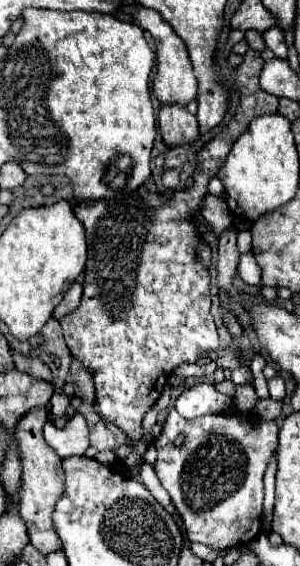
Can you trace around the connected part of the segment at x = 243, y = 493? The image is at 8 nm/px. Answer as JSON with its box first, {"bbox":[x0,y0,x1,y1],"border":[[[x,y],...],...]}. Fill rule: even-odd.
{"bbox":[154,409,278,549],"border":[[[168,409],[168,417],[166,417],[166,423],[162,427],[162,433],[156,437],[154,441],[156,449],[158,449],[158,459],[156,459],[156,465],[154,465],[154,471],[156,471],[156,477],[160,479],[162,487],[170,493],[180,517],[182,517],[182,523],[184,523],[184,531],[186,531],[186,537],[190,541],[198,541],[198,543],[204,543],[212,549],[228,549],[228,547],[234,547],[234,545],[246,545],[248,541],[252,541],[256,535],[260,535],[262,531],[262,501],[264,501],[264,483],[262,483],[262,477],[264,477],[264,471],[278,447],[278,425],[276,421],[264,421],[260,419],[256,413],[252,411],[226,411],[226,413],[218,413],[218,415],[204,415],[204,417],[198,417],[198,419],[184,419],[176,409]],[[178,437],[184,437],[184,441],[180,445],[176,445],[176,439]]]}

